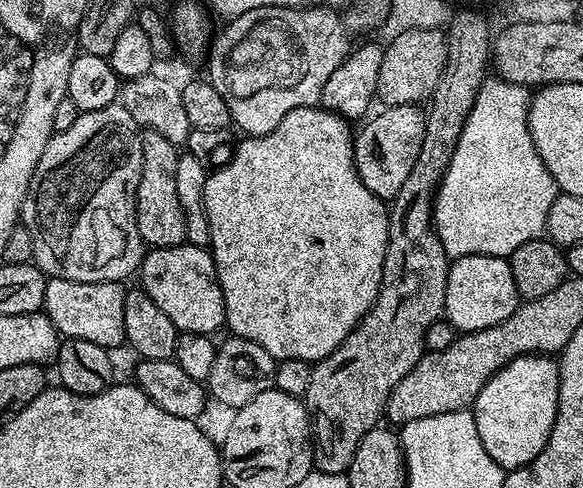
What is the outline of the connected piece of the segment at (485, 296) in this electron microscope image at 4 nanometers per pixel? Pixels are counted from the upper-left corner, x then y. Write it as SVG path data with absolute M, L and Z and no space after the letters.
M465 255L451 262L444 297L444 318L453 325L455 332L479 331L500 325L500 321L508 321L508 317L512 317L519 302L509 258L501 255Z

